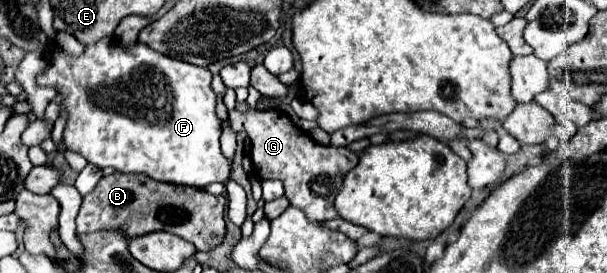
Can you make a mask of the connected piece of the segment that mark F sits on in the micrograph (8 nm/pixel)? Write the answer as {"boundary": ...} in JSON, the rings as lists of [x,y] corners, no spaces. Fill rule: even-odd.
{"boundary":[[[109,36],[109,38],[103,38],[99,40],[97,44],[91,44],[85,48],[85,52],[81,56],[69,56],[67,52],[63,50],[53,50],[51,52],[51,64],[49,68],[37,78],[37,82],[41,86],[55,86],[61,96],[63,96],[63,102],[61,106],[65,106],[67,114],[69,114],[69,120],[67,120],[67,126],[65,126],[65,132],[63,132],[63,140],[67,144],[69,150],[73,152],[79,152],[83,158],[87,158],[87,162],[99,166],[99,168],[107,168],[111,166],[113,170],[117,172],[125,172],[125,174],[145,174],[153,180],[159,180],[159,182],[169,182],[169,184],[185,184],[185,186],[195,186],[195,188],[205,188],[213,182],[225,182],[229,180],[229,172],[231,172],[231,162],[223,156],[221,152],[221,146],[219,146],[219,136],[221,136],[221,120],[217,118],[215,114],[215,92],[211,88],[211,72],[207,68],[201,68],[201,66],[193,66],[193,64],[187,64],[187,62],[181,62],[181,60],[175,60],[175,58],[169,58],[165,54],[159,54],[155,50],[151,50],[149,46],[143,46],[143,44],[133,44],[133,46],[117,46],[117,42]]]}

